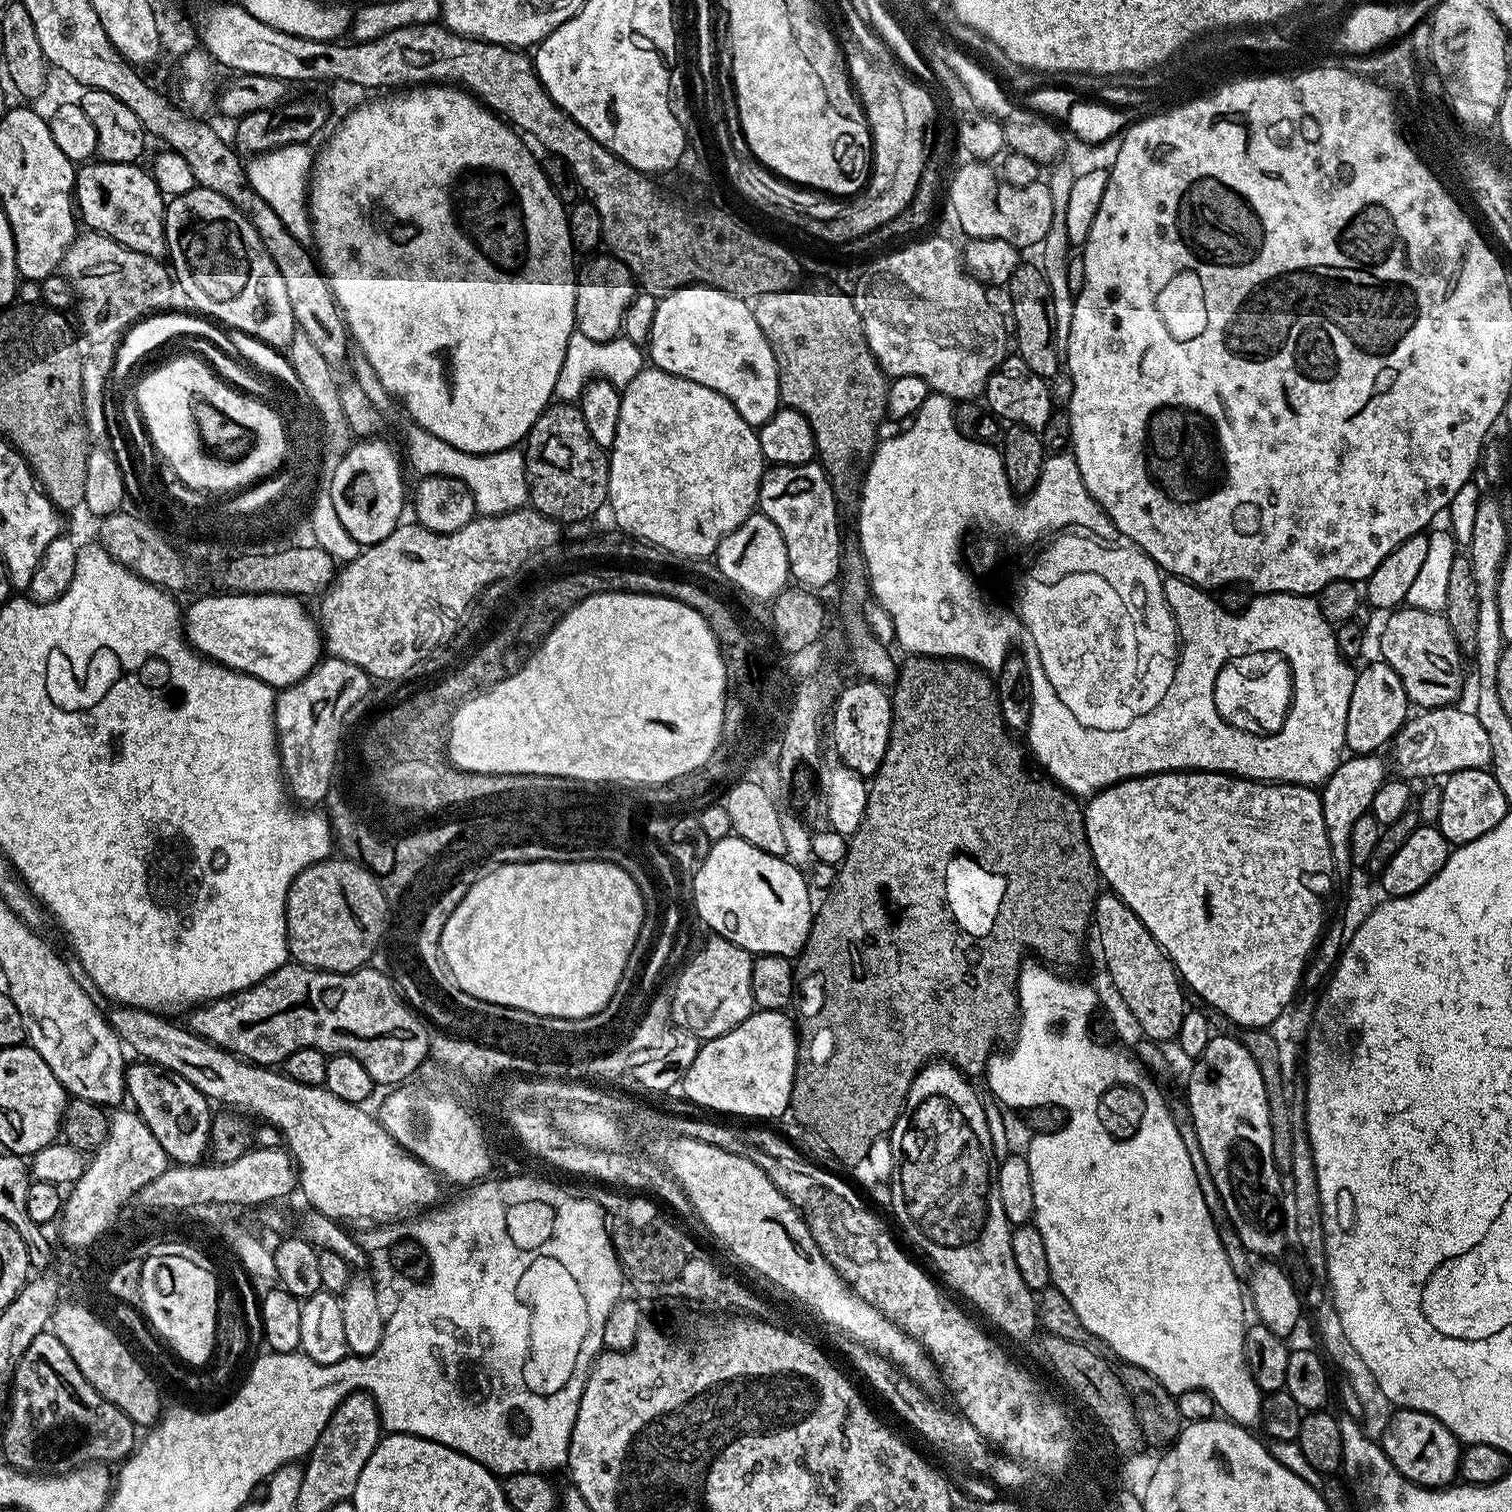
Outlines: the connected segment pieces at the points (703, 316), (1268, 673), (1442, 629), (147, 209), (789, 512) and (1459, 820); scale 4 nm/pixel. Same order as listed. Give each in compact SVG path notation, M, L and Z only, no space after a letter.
M705 284L679 288L657 303L654 326L647 336L646 352L655 367L722 394L734 405L738 414L742 414L747 424L762 425L781 407L780 371L772 353L772 343L766 334L762 334L753 305L745 297L708 288Z
M1262 648L1231 653L1213 673L1213 701L1218 718L1242 734L1265 736L1277 732L1285 723L1288 707L1296 700L1296 669L1288 652Z
M1407 606L1389 611L1385 616L1388 617L1380 632L1378 656L1398 674L1409 701L1420 710L1455 705L1464 688L1465 657L1450 630L1447 616Z
M101 160L83 163L76 171L74 200L87 229L101 232L136 253L161 259L167 255L166 197L151 173L140 167L137 163L106 163Z
M818 462L811 464L777 464L765 471L760 483L759 511L764 513L782 534L788 554L788 570L797 585L809 590L821 590L827 584L837 583L842 572L842 543L840 544L840 520L836 517L838 501L832 490L832 481Z
M1483 768L1462 769L1449 775L1443 782L1445 782L1444 788L1439 789L1440 813L1436 824L1449 845L1469 844L1474 838L1498 826L1498 822L1502 822L1502 818L1509 815L1510 805L1491 771Z

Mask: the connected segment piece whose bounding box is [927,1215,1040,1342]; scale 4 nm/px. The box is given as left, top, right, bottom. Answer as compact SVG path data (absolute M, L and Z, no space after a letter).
M1003 1215L992 1220L989 1234L984 1236L984 1248L968 1252L940 1252L931 1249L927 1257L944 1274L945 1280L966 1299L976 1304L995 1326L1008 1337L1024 1342L1039 1327L1038 1300L1033 1289L1026 1286L1014 1259L1012 1225Z

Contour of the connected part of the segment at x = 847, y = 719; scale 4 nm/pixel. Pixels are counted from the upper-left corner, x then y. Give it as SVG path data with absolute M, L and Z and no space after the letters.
M863 678L857 681L841 692L839 689L830 709L832 744L844 759L841 760L843 767L854 770L859 776L872 778L882 766L882 758L886 758L892 729L892 698L885 685Z

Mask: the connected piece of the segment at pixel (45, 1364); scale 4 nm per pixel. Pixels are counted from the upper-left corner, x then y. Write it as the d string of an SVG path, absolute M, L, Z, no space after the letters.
M51 1330L38 1334L30 1343L18 1362L8 1398L3 1459L20 1472L61 1474L84 1465L108 1466L111 1460L127 1460L137 1447L137 1425L86 1382L70 1358L70 1350Z

